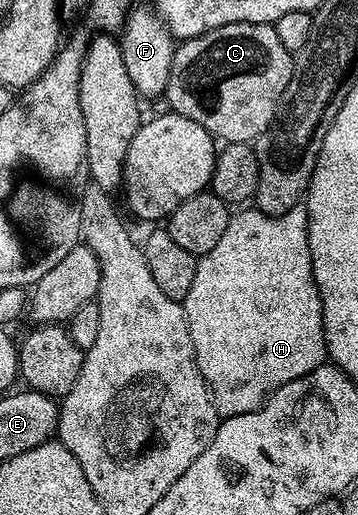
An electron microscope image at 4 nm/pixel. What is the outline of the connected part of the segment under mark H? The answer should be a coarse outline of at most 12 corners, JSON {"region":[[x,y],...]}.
{"region":[[304,204],[230,216],[183,302],[222,418],[327,361]]}

